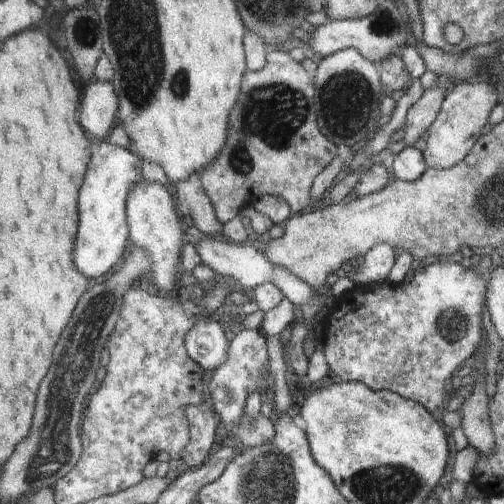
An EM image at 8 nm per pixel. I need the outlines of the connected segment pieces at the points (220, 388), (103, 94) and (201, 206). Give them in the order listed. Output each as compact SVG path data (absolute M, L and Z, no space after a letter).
M244 329L236 334L228 344L228 356L230 358L222 366L211 370L212 376L209 381L206 381L206 390L210 394L209 404L213 406L214 412L218 414L227 431L238 426L248 396L256 390L261 391L261 394L269 392L273 385L273 379L269 373L265 336L260 334L259 330Z
M93 78L84 85L82 99L82 126L90 130L90 138L97 142L107 136L117 124L120 102L112 82L100 82Z
M196 172L190 174L186 180L173 184L176 187L178 198L177 206L186 214L191 216L194 224L202 234L211 238L220 238L223 232L221 222L218 222L214 207L206 196L200 177Z

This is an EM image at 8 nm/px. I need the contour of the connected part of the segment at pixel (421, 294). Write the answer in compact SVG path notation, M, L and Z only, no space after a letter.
M440 259L438 263L428 264L428 266L420 268L420 271L409 282L404 281L402 284L382 282L382 284L372 284L370 287L356 286L352 288L348 293L338 297L337 302L335 301L325 313L326 323L323 325L323 346L328 368L338 374L344 382L362 382L372 390L386 389L404 398L414 400L414 402L424 406L434 416L434 420L441 422L442 413L446 410L449 400L446 394L446 392L449 392L448 388L446 388L448 379L459 365L462 366L464 364L463 361L466 358L470 359L473 354L476 354L478 346L480 346L486 335L484 322L482 321L482 310L484 310L484 303L486 302L487 280L488 278L485 279L476 272L476 267L464 268L461 263L453 261L451 263L451 260Z

